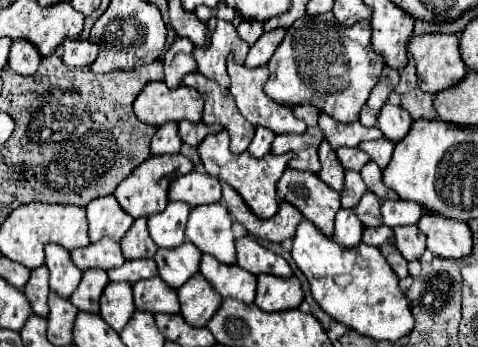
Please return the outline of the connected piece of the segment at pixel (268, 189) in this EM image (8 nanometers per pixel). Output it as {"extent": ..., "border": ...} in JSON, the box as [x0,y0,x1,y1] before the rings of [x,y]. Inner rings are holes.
{"extent":[197,132,293,220],"border":[[[219,132],[219,134],[213,134],[209,136],[209,140],[203,140],[203,146],[197,148],[199,156],[201,156],[201,162],[205,166],[205,172],[213,178],[219,178],[223,182],[227,182],[231,188],[235,188],[235,192],[239,196],[243,196],[245,204],[249,206],[249,210],[261,218],[261,220],[267,220],[271,216],[275,216],[277,212],[277,194],[275,194],[275,184],[277,180],[281,178],[283,170],[287,168],[289,160],[293,158],[291,154],[281,154],[281,156],[265,156],[265,158],[259,158],[255,160],[249,152],[243,152],[243,154],[233,154],[229,150],[229,140],[227,140],[227,132]]]}

